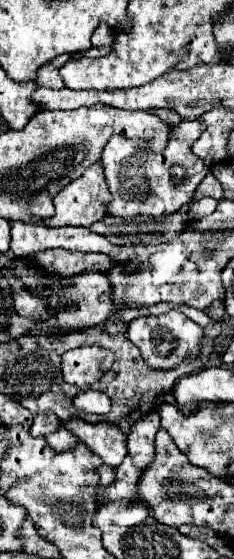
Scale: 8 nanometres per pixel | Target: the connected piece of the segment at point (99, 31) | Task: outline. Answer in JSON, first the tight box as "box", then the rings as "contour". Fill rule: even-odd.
{"box":[91,23,113,47],"contour":[[[99,23],[91,37],[91,43],[93,47],[109,47],[113,43],[113,29],[107,23]]]}

